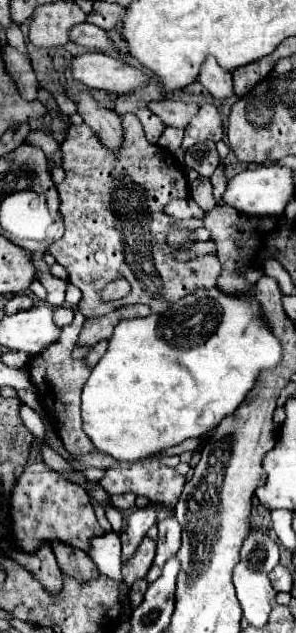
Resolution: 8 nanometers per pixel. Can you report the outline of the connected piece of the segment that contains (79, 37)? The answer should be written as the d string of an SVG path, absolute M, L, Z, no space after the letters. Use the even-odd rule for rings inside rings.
M79 23L79 25L71 27L69 39L73 43L79 43L79 45L85 45L91 49L101 49L103 53L109 53L109 49L111 49L111 43L109 43L105 31L91 23Z

